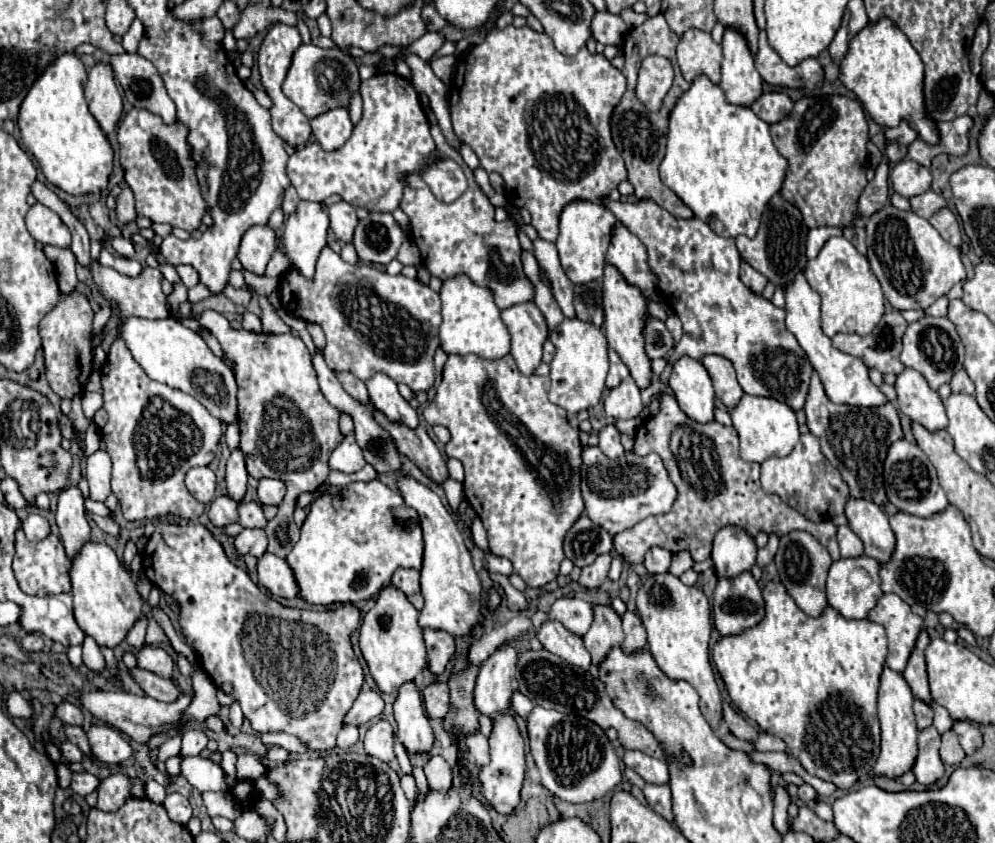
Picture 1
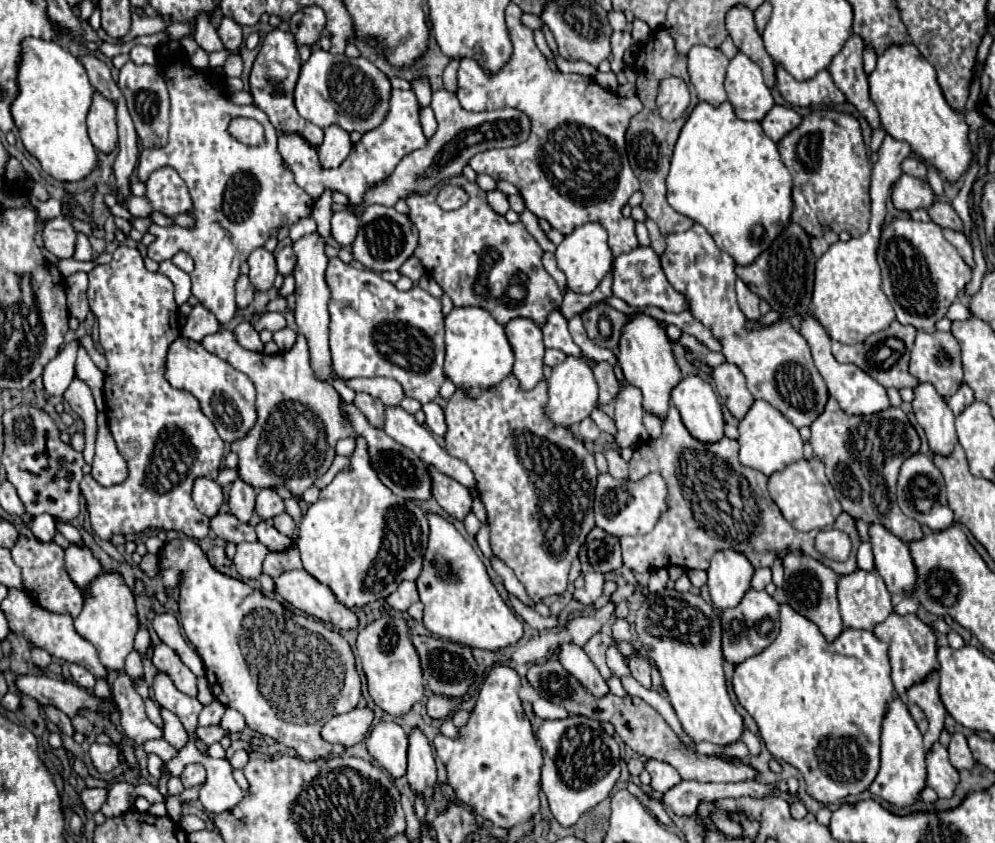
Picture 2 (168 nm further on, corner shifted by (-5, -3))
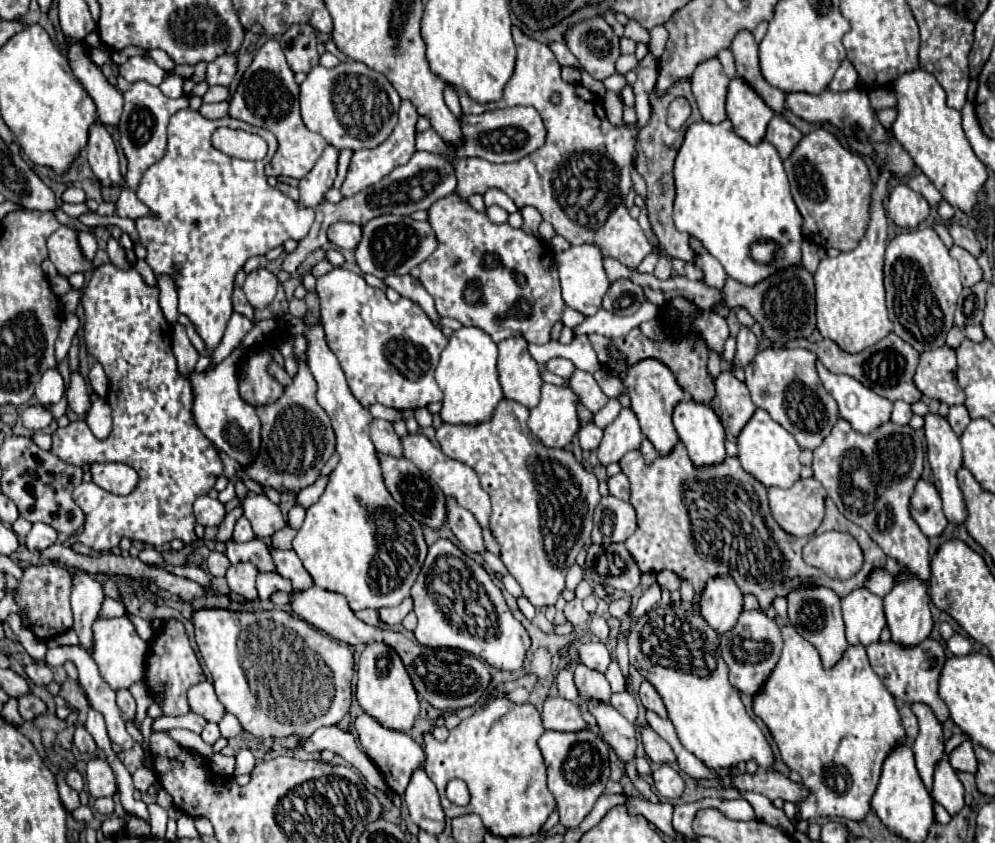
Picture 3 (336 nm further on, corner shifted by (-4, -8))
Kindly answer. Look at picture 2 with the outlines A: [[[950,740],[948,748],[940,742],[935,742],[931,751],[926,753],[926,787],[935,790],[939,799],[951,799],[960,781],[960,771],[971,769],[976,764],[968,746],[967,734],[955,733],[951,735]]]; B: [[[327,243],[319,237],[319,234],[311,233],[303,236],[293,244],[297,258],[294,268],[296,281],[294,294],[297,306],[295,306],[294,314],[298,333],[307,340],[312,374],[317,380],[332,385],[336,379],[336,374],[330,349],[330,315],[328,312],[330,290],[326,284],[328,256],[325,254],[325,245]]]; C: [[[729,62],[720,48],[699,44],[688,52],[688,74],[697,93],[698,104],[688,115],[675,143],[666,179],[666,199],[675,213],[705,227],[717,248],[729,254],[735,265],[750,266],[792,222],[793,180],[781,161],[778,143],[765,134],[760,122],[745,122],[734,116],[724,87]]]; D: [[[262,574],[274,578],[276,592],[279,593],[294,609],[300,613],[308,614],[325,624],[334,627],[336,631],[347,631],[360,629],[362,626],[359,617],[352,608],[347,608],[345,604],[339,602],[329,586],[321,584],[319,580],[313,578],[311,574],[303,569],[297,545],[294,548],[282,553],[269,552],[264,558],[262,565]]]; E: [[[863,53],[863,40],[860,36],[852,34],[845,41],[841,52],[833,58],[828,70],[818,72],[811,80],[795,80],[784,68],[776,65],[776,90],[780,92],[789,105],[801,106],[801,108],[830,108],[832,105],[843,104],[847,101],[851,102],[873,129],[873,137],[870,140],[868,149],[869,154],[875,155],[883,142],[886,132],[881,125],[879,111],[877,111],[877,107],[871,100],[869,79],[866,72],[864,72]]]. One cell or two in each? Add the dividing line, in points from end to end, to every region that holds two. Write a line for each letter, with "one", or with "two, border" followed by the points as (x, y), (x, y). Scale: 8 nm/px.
A: two, border (948, 748), (947, 754), (950, 763), (959, 771)
B: one
C: two, border (698, 101), (706, 101), (713, 106), (726, 101)
D: two, border (302, 569), (292, 569), (283, 572), (274, 579)
E: two, border (828, 70), (832, 82), (848, 100)

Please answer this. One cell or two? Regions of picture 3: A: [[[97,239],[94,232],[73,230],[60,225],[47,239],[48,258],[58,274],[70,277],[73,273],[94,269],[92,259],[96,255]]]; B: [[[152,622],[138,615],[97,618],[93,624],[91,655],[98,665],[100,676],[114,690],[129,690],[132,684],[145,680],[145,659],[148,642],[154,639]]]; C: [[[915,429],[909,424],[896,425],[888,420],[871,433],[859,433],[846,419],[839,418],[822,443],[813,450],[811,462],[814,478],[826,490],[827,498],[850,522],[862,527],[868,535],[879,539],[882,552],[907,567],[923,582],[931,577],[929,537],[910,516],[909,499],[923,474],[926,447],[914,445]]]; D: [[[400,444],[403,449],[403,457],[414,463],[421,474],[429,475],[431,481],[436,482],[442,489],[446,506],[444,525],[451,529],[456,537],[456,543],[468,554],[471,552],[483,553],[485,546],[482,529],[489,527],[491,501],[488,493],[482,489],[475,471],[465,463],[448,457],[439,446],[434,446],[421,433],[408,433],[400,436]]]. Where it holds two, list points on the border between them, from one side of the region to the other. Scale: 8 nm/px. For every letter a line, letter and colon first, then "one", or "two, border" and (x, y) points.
A: two, border (75, 230), (75, 236), (82, 255), (90, 262)
B: two, border (127, 614), (137, 634), (147, 643)
C: one
D: two, border (445, 496), (450, 495), (468, 510), (482, 527)

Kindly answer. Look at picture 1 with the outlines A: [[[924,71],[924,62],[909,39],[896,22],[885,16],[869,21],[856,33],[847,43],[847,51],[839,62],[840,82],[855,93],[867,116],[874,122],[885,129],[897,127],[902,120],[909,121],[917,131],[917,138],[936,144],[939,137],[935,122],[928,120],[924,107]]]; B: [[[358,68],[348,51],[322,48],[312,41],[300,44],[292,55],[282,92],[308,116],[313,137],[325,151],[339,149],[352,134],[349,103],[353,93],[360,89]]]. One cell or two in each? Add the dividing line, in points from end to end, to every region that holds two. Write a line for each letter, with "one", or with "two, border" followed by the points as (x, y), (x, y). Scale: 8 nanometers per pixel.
A: one
B: two, border (348, 108), (340, 104), (308, 119)

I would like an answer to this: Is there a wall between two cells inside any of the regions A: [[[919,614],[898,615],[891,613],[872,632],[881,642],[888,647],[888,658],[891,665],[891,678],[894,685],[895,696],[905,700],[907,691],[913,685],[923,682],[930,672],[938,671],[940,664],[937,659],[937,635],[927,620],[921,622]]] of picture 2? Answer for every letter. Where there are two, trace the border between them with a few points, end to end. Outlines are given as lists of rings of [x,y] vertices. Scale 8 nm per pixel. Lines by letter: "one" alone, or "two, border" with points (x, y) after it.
A: one

